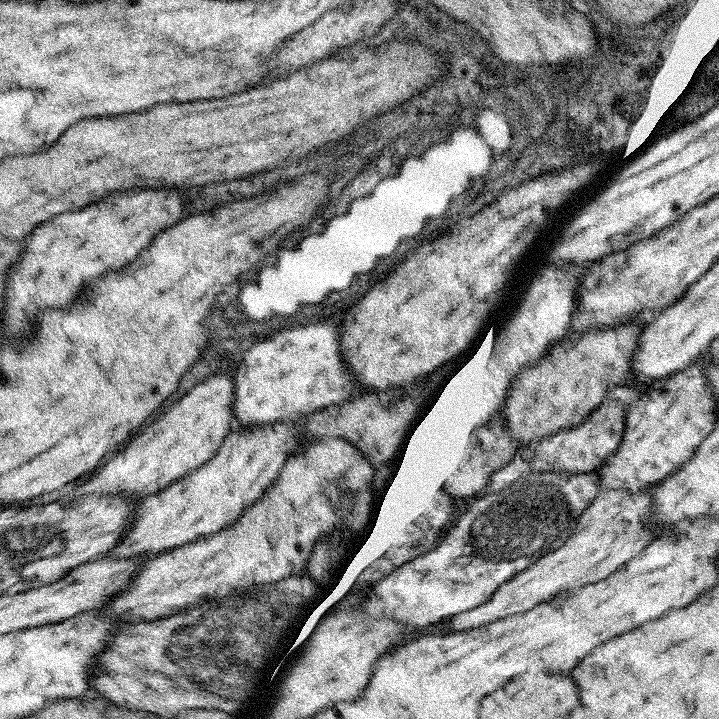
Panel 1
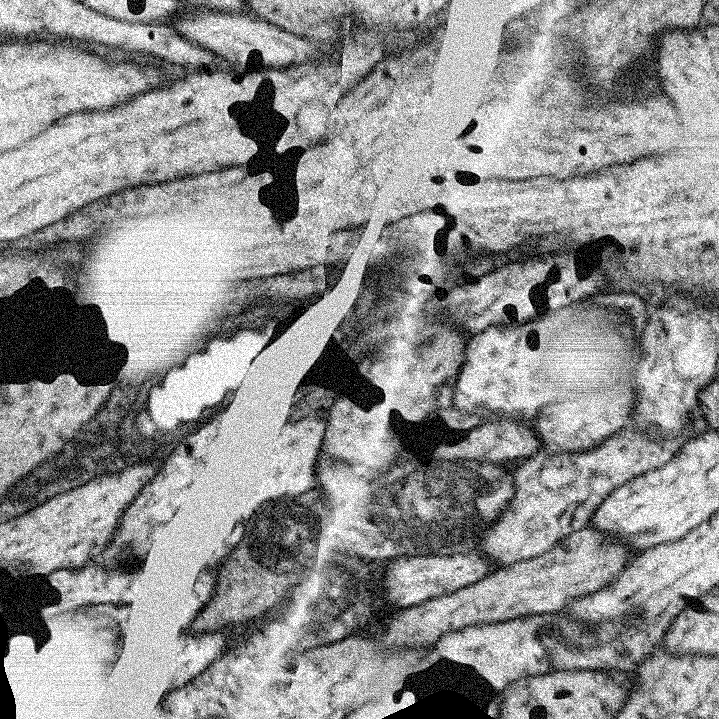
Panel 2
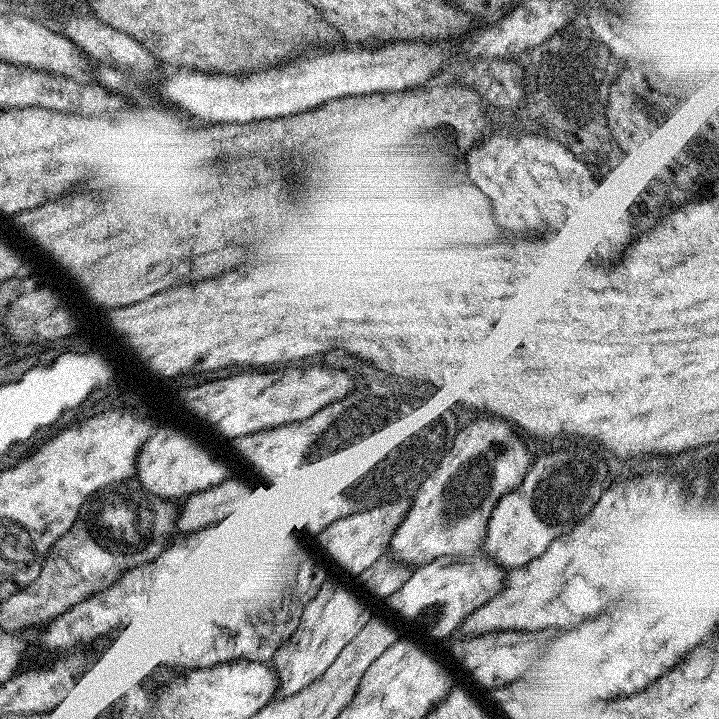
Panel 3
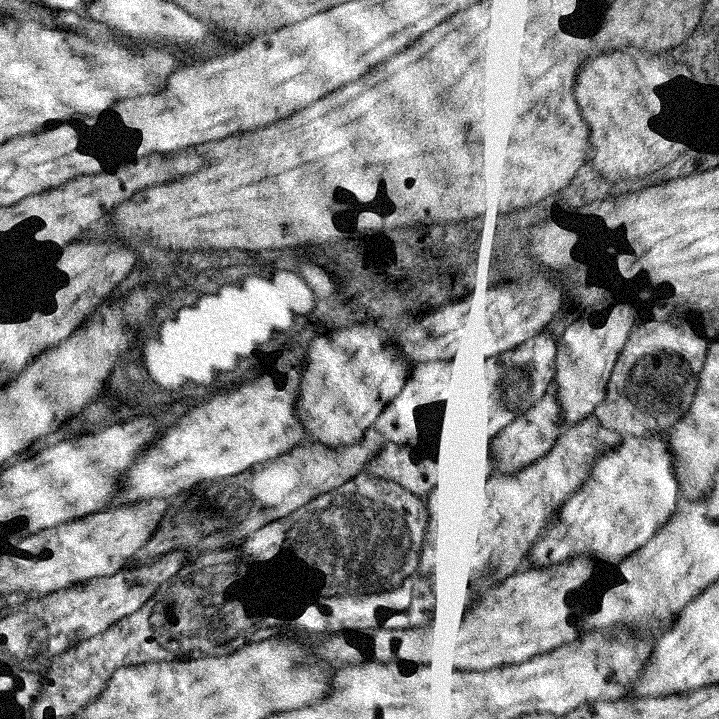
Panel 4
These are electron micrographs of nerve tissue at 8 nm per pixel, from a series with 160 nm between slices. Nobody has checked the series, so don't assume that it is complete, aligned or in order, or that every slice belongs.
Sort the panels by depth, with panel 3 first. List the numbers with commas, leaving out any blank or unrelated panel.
3, 2, 4, 1

